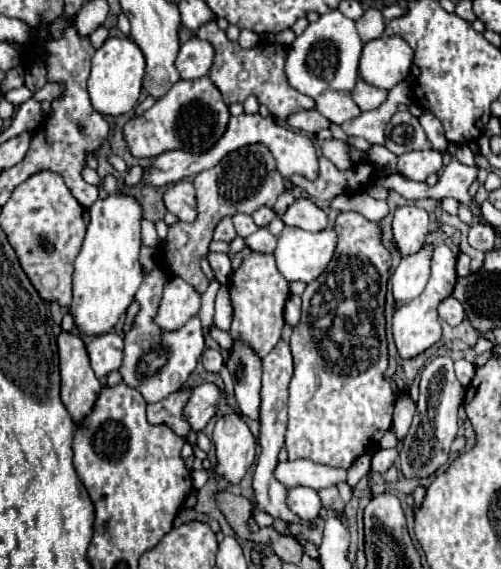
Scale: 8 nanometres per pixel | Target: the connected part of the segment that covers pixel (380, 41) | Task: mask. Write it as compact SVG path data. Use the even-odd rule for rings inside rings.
M380 36L362 48L358 76L376 88L392 90L412 68L412 48L400 36Z

